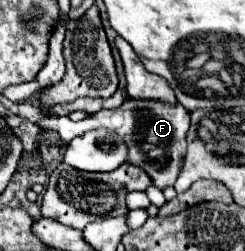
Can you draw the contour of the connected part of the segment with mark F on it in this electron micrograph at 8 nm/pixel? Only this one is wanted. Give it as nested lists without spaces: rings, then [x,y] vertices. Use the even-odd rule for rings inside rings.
[[[126,99],[124,105],[120,105],[118,109],[98,111],[96,115],[88,115],[82,121],[70,121],[68,117],[48,117],[38,125],[42,129],[56,129],[64,143],[86,133],[88,129],[102,127],[102,129],[110,129],[112,133],[118,133],[118,137],[126,141],[128,163],[138,165],[140,169],[146,169],[148,177],[152,179],[152,185],[164,191],[168,185],[174,185],[174,181],[178,179],[178,173],[182,171],[182,163],[186,155],[186,133],[190,127],[190,113],[182,109],[182,105],[178,103],[162,105],[160,101]]]

